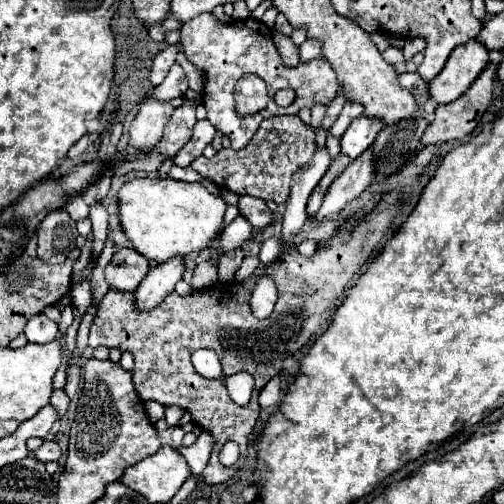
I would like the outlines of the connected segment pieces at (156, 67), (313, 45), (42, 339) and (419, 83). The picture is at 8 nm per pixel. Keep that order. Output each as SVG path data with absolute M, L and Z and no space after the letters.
M168 45L162 53L158 53L154 57L152 69L150 69L150 85L152 87L158 87L164 81L164 77L168 75L172 63L176 61L176 53L178 53L178 49L174 45Z
M306 39L302 45L300 45L300 61L310 61L314 57L320 57L322 55L322 45L320 41L316 39Z
M40 313L26 323L24 335L30 343L50 343L58 337L58 325Z
M402 73L398 81L400 81L400 85L406 87L412 95L424 95L424 97L430 95L430 93L428 93L428 85L426 85L424 79L418 77L416 73Z

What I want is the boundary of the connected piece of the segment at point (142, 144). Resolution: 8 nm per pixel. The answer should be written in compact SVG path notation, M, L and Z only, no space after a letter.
M156 97L144 99L130 125L130 145L140 153L154 149L154 145L162 139L164 125L170 119L172 111L174 107L170 105L170 101L158 101Z

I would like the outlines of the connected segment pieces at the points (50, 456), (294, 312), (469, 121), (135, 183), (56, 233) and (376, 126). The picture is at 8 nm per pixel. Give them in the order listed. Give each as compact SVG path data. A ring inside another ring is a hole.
M46 441L46 443L42 443L42 445L34 451L34 457L40 459L42 463L58 461L58 459L60 459L60 447L58 447L56 441Z
M400 203L378 213L354 213L350 219L356 221L352 223L348 219L332 237L332 241L328 245L320 245L316 249L316 255L312 257L302 257L298 255L298 251L286 251L286 255L278 257L270 265L258 267L252 277L242 283L216 283L206 291L192 291L186 297L172 291L158 307L150 311L136 309L136 299L132 291L110 289L104 301L98 305L98 317L90 327L90 347L98 349L104 345L108 349L116 347L122 353L132 353L136 361L132 381L140 399L152 399L164 407L178 405L180 409L188 411L192 421L200 429L214 435L216 445L212 447L212 453L220 451L226 441L236 441L240 445L238 463L242 465L246 459L248 437L260 413L260 389L274 375L278 375L278 371L282 369L282 361L288 355L294 355L304 345L308 345L312 337L322 333L322 329L330 323L334 307L340 303L344 289L350 285L360 267L368 261L374 261L376 253L382 249L384 237L394 223L392 219L398 215L398 211ZM264 273L272 273L278 285L278 301L272 315L260 321L250 315L250 311L240 309L248 309L254 281ZM200 347L216 351L226 377L240 371L252 371L256 385L248 405L238 407L228 397L226 385L220 385L218 381L212 383L196 373L190 355Z
M490 63L488 69L482 71L482 75L472 83L472 87L470 87L460 99L456 99L456 101L452 101L452 103L448 103L448 105L438 105L438 107L436 107L436 113L434 113L434 121L432 121L432 123L428 125L428 129L424 131L424 135L422 135L420 143L418 143L418 147L414 149L414 153L426 149L428 145L446 143L448 139L464 139L466 135L470 135L470 133L476 129L476 125L478 125L480 117L484 115L484 111L488 109L488 103L490 103L490 99L492 99L492 89L494 89L494 87L492 87L494 75L496 75L496 65Z
M138 177L124 183L118 193L118 219L132 247L154 263L174 255L198 253L210 243L222 225L226 205L206 191L202 183L186 183L170 177Z
M66 211L50 213L38 229L38 257L44 263L64 263L76 247L76 223Z
M368 115L356 117L346 133L342 135L342 153L346 153L350 159L356 159L362 155L376 139L376 135L384 129L384 121Z

